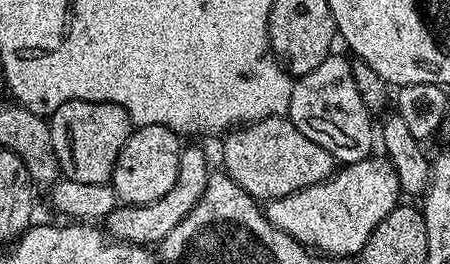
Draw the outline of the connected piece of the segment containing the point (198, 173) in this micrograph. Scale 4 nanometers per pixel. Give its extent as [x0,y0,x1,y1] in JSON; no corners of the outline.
[104,146,212,246]

